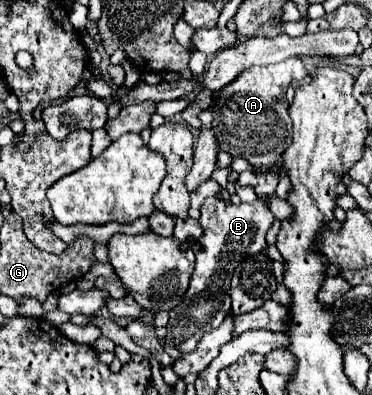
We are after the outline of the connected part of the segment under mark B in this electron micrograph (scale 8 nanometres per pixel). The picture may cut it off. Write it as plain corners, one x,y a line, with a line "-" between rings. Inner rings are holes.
258,196
252,204
238,204
224,202
220,198
206,198
202,204
200,214
200,226
204,234
194,242
194,254
196,254
196,268
190,280
190,288
184,294
182,304
170,310
170,322
168,322
168,344
178,348
182,354
194,352
200,338
218,328
230,312
230,280
236,264
250,254
264,252
266,248
266,232
274,224
274,214
268,208
270,196

